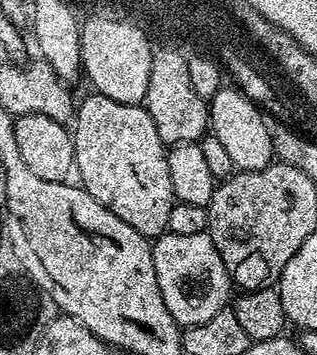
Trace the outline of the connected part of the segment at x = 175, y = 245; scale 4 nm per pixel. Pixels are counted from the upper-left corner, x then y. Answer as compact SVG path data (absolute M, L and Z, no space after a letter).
M167 232L153 239L152 249L160 296L164 296L164 304L168 304L168 312L172 312L179 327L208 324L216 312L227 309L232 298L230 273L224 268L224 260L220 260L220 252L216 252L209 233L176 236Z

